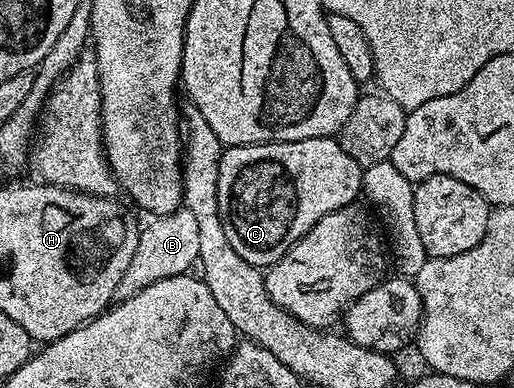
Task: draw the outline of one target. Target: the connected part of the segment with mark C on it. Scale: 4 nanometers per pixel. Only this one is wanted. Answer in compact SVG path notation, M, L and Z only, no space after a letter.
M315 137L314 139L298 139L297 141L267 141L261 145L229 145L225 148L224 154L220 156L218 163L217 197L222 231L226 231L226 239L230 239L230 247L234 247L234 251L238 251L238 255L242 255L242 259L246 259L246 263L257 267L267 267L278 259L282 259L282 255L286 255L286 251L291 247L293 241L302 239L302 235L306 235L306 231L310 231L310 227L314 227L314 223L318 223L318 219L322 219L322 215L353 204L361 196L361 193L362 166L354 159L350 159L350 155L346 155L346 151L342 151L336 137Z

